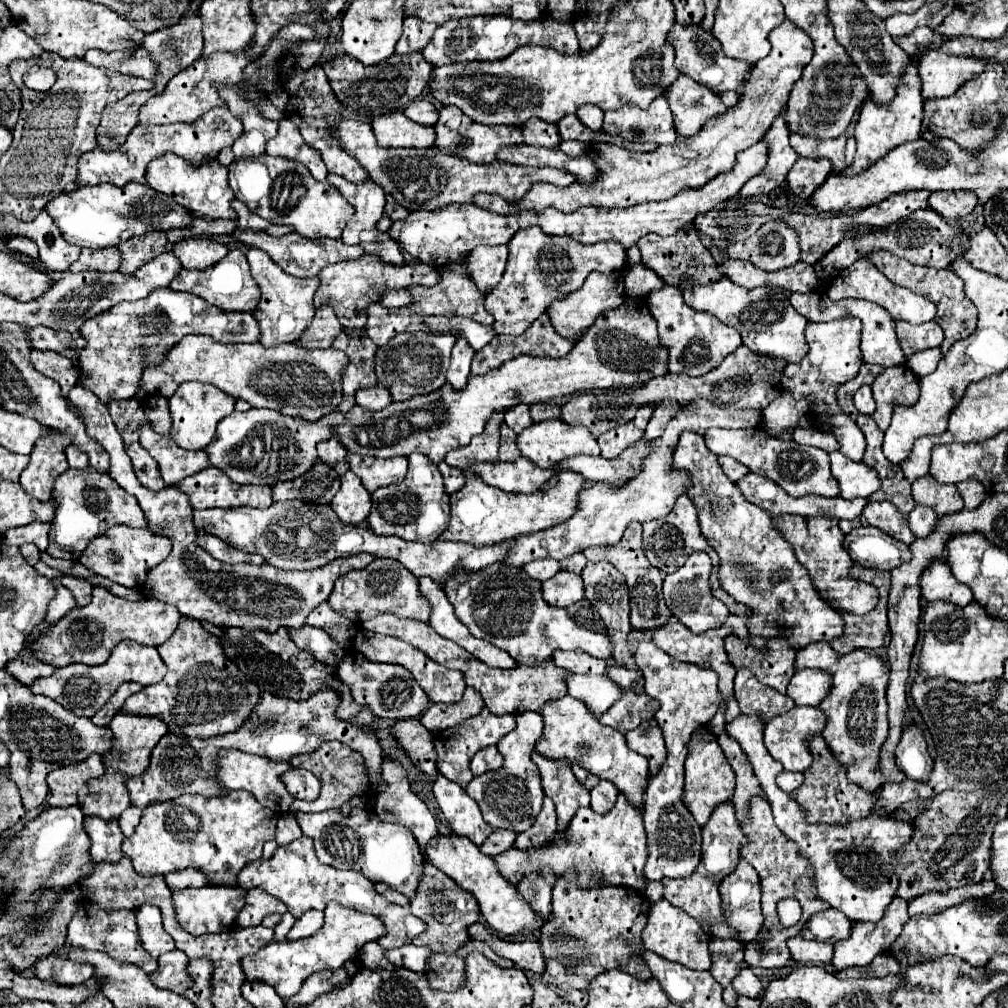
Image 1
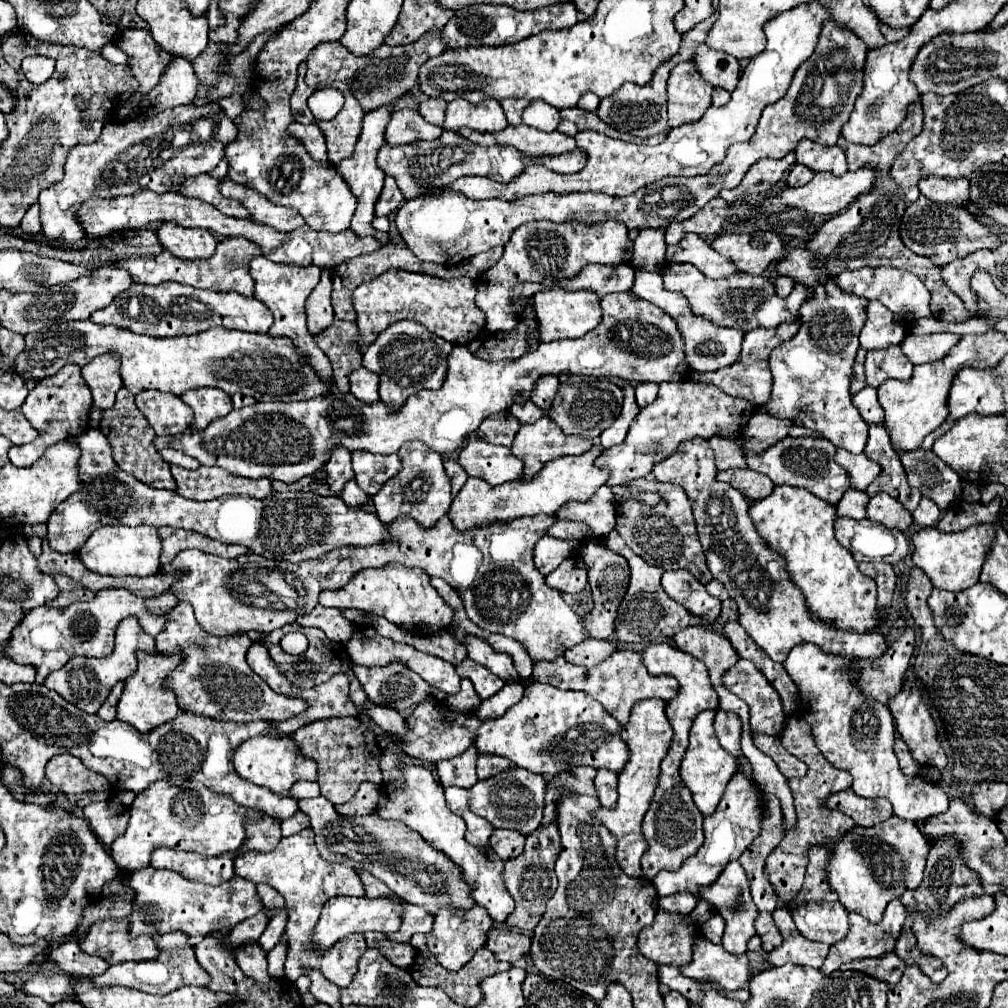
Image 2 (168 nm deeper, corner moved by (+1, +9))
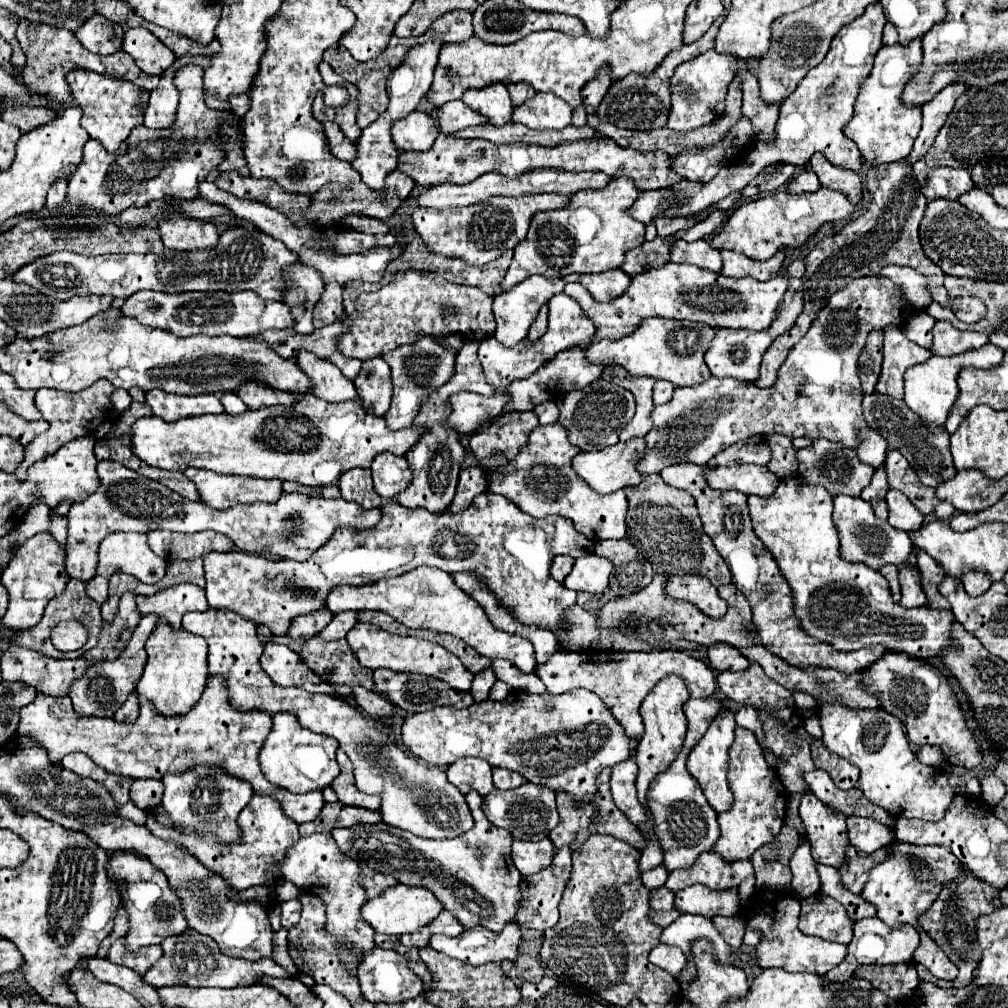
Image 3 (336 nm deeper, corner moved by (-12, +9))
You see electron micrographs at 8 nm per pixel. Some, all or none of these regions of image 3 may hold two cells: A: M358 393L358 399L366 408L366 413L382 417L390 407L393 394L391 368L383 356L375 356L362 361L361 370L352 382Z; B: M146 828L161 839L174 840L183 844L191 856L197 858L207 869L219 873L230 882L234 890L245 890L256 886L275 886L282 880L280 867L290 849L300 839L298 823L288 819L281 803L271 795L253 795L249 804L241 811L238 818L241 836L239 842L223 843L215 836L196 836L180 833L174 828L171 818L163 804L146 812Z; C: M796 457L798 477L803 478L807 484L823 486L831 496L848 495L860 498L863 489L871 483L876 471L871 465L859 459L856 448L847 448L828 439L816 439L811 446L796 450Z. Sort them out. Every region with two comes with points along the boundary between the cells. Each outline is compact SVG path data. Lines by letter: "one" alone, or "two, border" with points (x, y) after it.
A: one
B: one
C: one

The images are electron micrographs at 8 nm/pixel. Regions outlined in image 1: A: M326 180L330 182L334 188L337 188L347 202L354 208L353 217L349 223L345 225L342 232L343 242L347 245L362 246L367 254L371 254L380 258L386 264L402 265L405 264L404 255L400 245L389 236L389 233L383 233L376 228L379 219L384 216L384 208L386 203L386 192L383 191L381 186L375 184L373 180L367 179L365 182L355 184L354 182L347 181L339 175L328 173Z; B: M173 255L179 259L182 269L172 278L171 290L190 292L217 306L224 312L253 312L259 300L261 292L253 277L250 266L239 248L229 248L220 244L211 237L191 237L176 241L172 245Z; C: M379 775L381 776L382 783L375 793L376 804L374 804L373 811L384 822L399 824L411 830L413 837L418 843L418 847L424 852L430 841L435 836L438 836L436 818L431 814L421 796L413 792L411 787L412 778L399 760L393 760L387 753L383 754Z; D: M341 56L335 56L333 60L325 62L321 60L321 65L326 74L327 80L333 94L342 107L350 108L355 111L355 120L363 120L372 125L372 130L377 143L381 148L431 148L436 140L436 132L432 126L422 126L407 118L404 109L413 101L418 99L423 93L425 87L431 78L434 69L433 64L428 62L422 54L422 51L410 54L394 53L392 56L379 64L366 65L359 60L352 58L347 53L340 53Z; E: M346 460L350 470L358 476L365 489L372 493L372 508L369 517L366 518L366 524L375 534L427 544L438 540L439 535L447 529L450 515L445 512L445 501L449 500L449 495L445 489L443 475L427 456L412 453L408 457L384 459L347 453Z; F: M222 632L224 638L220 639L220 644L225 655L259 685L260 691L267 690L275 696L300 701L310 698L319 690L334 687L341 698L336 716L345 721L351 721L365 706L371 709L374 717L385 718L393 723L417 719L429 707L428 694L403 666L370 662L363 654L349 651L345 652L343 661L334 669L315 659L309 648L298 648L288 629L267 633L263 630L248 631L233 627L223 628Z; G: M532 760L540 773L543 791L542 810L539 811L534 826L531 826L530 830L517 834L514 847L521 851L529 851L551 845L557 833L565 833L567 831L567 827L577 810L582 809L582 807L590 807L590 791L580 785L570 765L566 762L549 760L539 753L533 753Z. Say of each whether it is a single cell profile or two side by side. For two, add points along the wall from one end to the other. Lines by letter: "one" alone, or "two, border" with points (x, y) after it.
A: one
B: two, border (229, 250), (213, 265), (204, 269), (182, 268)
C: one
D: two, border (403, 111), (383, 113), (371, 123)
E: two, border (408, 457), (407, 471), (400, 481), (378, 487), (371, 492)
F: two, border (336, 669), (336, 674), (349, 688), (352, 698), (362, 706)
G: two, border (543, 795), (545, 794), (554, 806), (558, 832)

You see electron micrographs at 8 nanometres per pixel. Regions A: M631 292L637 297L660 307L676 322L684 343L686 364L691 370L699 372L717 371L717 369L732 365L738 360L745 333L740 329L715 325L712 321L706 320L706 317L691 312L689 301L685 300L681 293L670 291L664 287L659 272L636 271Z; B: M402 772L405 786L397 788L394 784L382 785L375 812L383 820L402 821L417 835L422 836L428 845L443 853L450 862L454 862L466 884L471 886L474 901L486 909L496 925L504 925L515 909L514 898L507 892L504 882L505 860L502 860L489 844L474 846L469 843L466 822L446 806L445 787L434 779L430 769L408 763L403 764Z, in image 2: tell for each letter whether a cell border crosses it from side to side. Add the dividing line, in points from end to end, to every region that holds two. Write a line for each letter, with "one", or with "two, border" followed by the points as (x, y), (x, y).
A: one
B: one

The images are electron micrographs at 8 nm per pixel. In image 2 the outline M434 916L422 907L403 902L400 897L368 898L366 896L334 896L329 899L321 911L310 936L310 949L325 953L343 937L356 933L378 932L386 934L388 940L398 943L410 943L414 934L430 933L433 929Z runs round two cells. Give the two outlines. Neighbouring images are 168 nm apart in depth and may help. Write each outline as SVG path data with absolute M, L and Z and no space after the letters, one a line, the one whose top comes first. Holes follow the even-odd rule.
M334 896L329 899L321 911L321 915L316 922L314 930L310 936L310 949L325 953L332 950L334 945L343 937L356 933L366 934L378 932L380 934L390 934L398 931L401 925L401 904L403 899L392 896L390 898L368 898L366 896Z
M402 902L401 909L400 929L396 932L386 934L388 940L409 944L414 934L430 933L430 930L433 929L434 916L422 907Z

